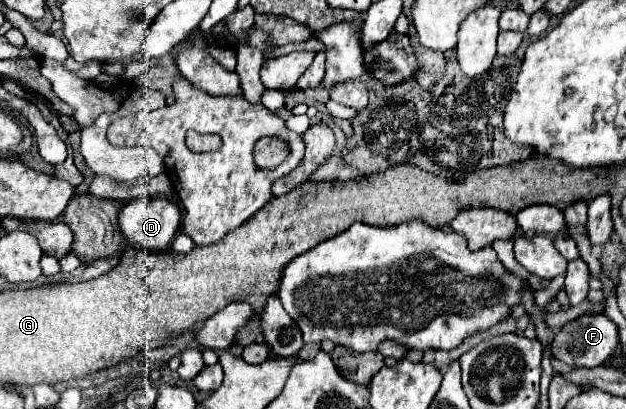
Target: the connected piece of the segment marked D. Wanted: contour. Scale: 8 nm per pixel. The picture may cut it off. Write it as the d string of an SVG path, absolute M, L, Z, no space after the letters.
M147 197L147 199L129 201L119 215L119 223L121 223L121 231L125 235L125 241L129 245L139 245L148 251L165 251L171 245L175 233L179 231L181 213L173 201L167 201L163 197L161 199Z

